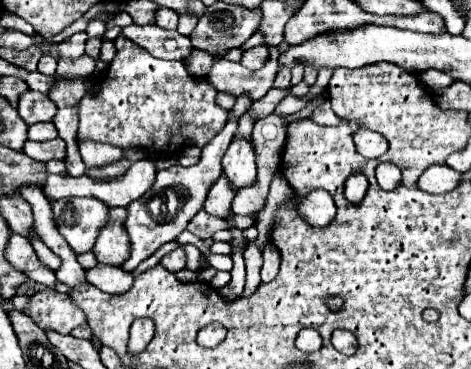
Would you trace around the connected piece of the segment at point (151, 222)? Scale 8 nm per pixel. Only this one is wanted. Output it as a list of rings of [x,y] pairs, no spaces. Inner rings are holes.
[[[231,118],[225,124],[225,128],[211,140],[211,144],[207,144],[203,148],[201,160],[195,166],[181,168],[181,164],[175,164],[167,170],[157,172],[157,178],[155,178],[155,184],[151,186],[151,190],[143,198],[139,198],[127,206],[125,230],[129,234],[131,252],[129,252],[129,258],[123,262],[123,270],[131,272],[145,258],[149,258],[157,248],[161,248],[165,242],[175,240],[187,228],[189,220],[203,208],[203,202],[205,202],[205,196],[207,196],[211,184],[223,174],[221,160],[231,144],[235,132],[237,132],[237,118]],[[151,204],[157,204],[157,212],[151,210]]]

